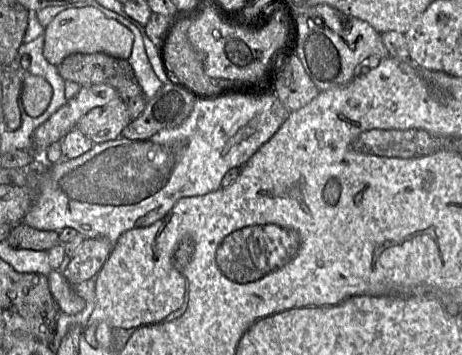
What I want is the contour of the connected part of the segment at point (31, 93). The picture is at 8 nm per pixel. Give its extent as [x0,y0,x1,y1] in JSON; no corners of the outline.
[19,73,52,117]

